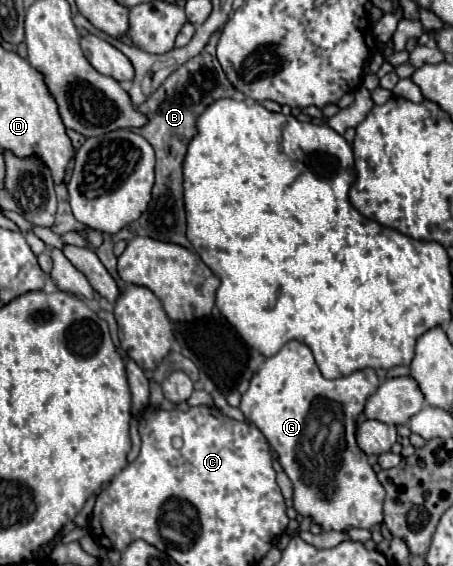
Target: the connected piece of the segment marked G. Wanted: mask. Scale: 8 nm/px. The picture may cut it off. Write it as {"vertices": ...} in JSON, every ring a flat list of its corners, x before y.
{"vertices":[[300,341,286,343,272,357,256,355,254,359,250,359,248,367,254,375,250,379,248,391,242,395,240,411,264,433,264,437,276,451,278,463,292,481,294,509,302,517,310,517,312,523,322,527,322,531,346,533,348,529,372,529,376,525,382,525,384,487,380,485,374,469,368,465,368,459,354,437,360,413,364,411,368,397,380,385,376,373,372,369,362,369,348,377,324,379,312,351]]}

